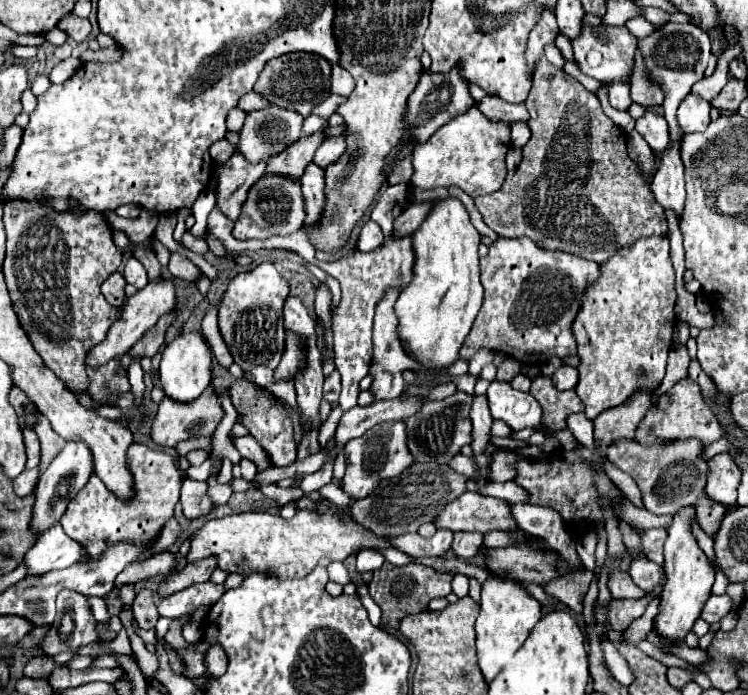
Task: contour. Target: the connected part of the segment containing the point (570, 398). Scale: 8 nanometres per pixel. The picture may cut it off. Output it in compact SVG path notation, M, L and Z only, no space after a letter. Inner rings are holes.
M540 375L540 377L536 377L536 379L532 381L530 395L542 405L542 411L544 411L544 413L542 413L542 429L550 429L550 433L556 433L558 429L566 429L566 417L572 415L572 413L584 411L584 405L582 405L582 401L576 397L576 391L574 391L574 389L572 389L572 391L558 391L558 389L554 387L552 379L550 379L550 377L544 377L544 375Z

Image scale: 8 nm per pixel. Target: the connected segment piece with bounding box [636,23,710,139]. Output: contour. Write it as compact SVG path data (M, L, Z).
M666 23L660 29L652 31L648 37L638 39L636 45L644 57L644 67L648 73L648 81L656 83L664 91L664 117L670 125L670 137L680 137L684 135L678 129L678 119L676 119L676 109L682 103L682 99L690 93L692 85L704 77L704 69L710 59L710 39L702 29L694 29L690 23Z

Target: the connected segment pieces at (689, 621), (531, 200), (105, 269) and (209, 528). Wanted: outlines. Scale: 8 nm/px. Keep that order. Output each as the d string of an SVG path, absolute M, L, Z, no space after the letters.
M686 507L676 513L672 527L668 529L668 539L664 547L666 583L660 595L658 613L654 615L654 631L666 641L684 641L692 631L694 621L700 617L702 605L710 597L714 585L714 567L708 557L698 547L694 535L690 533L690 521L694 519L694 507Z
M546 57L542 61L538 61L538 65L534 65L533 69L533 85L528 99L526 99L526 107L528 107L528 113L530 113L530 121L528 121L528 127L530 127L530 141L526 143L526 147L522 149L522 163L518 165L516 173L512 175L512 179L506 179L502 189L496 191L496 193L490 193L490 195L484 195L484 197L476 197L474 199L474 205L476 209L482 213L484 217L484 223L496 231L500 237L506 237L506 239L512 239L512 237L530 237L538 247L542 249L558 249L558 251L566 251L566 253L572 253L576 257L582 257L582 259L590 259L590 261L596 261L596 263L604 263L610 255L614 255L618 249L622 249L622 245L632 245L638 237L648 237L648 235L666 235L668 233L668 225L666 225L666 215L664 215L664 209L658 205L658 201L654 201L654 193L650 193L650 185L642 179L640 175L640 169L636 167L636 163L628 157L626 153L626 133L622 129L618 129L614 125L614 121L610 117L604 115L602 107L600 107L600 101L594 93L586 91L580 83L572 83L566 79L566 73L552 65Z
M4 201L4 227L6 227L6 239L8 239L6 241L6 259L4 259L4 277L6 277L10 297L12 297L12 307L20 319L22 329L26 331L28 339L32 341L36 353L42 357L44 365L64 381L66 389L70 389L72 393L88 393L88 375L84 371L84 359L86 359L90 347L104 341L110 325L118 319L118 309L112 307L110 303L106 303L100 293L102 281L106 281L106 277L110 277L110 273L118 271L118 267L122 263L122 255L124 255L124 251L114 245L110 223L102 217L102 213L96 213L96 211L88 211L84 215L72 215L72 213L56 213L50 205L46 205L42 201Z
M318 501L318 511L322 511L322 515L316 515L316 513L308 513L308 511L298 511L292 519L282 519L280 515L270 515L270 513L240 513L240 515L230 515L230 517L222 517L222 519L210 519L206 521L200 529L194 529L192 535L190 535L190 551L188 551L188 561L194 563L194 561L200 561L200 559L206 559L206 557L216 557L218 559L218 567L226 573L240 573L240 575L250 575L250 573L270 573L270 575L278 575L278 579L302 579L306 577L314 567L328 567L330 563L334 561L344 561L346 557L350 557L352 553L358 553L362 549L372 549L372 547L390 547L390 541L384 539L384 537L378 537L374 535L372 531L364 529L362 525L358 525L352 517L350 517L350 509L338 509L334 503L330 501Z

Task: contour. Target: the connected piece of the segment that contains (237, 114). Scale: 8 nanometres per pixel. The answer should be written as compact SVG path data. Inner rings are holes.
M236 107L234 111L230 111L230 113L228 113L228 131L236 131L236 133L238 133L238 131L242 129L244 117L246 117L246 113L240 111L238 107Z

